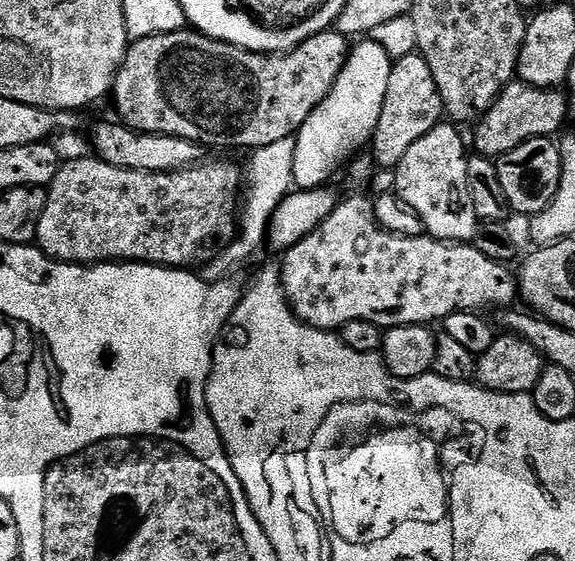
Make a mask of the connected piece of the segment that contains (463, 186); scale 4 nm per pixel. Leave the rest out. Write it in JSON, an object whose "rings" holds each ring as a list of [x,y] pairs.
{"rings":[[[440,122],[425,138],[417,138],[412,148],[406,152],[405,158],[393,170],[393,188],[405,203],[413,206],[413,210],[421,218],[426,235],[436,240],[452,242],[474,241],[475,231],[479,229],[479,215],[473,210],[473,201],[469,198],[469,182],[467,181],[467,161],[469,152],[463,149],[463,140],[459,137],[460,129],[451,122]]]}

